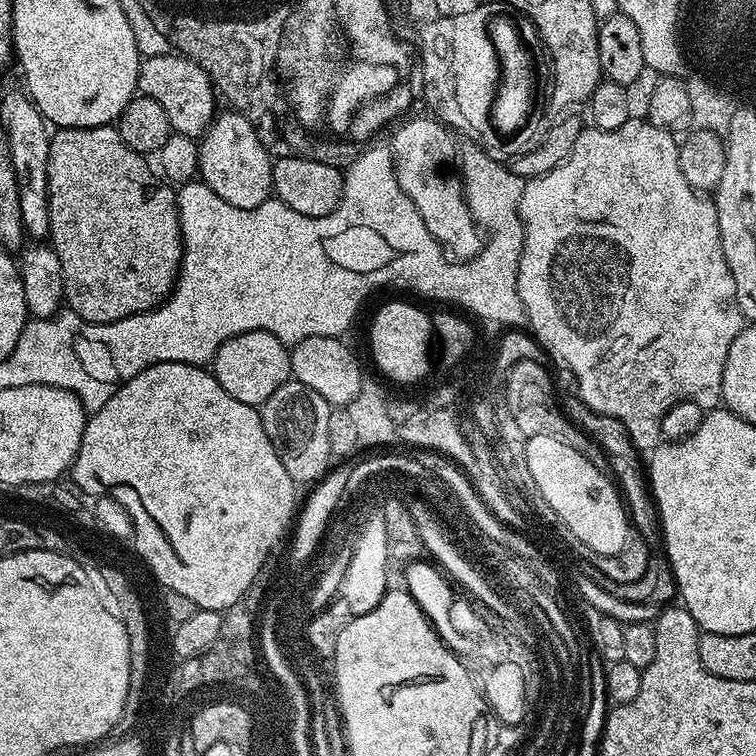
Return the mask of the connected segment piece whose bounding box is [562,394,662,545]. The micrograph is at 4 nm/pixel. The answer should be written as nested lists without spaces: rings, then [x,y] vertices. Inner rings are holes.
[[[571,395],[572,396],[566,398],[563,397],[562,400],[562,407],[568,419],[571,420],[577,428],[587,432],[589,437],[591,437],[597,445],[601,440],[604,440],[604,443],[600,445],[601,449],[605,444],[608,444],[607,448],[612,448],[606,455],[608,460],[616,456],[616,466],[611,469],[610,472],[622,493],[622,499],[628,509],[631,527],[635,529],[635,531],[637,528],[646,543],[659,545],[662,540],[660,514],[649,485],[646,483],[645,465],[643,463],[640,465],[640,459],[642,459],[640,449],[634,446],[634,442],[630,438],[626,426],[622,426],[622,422],[618,422],[618,418],[610,418],[606,414],[596,412],[592,408],[587,408],[583,402],[580,401],[579,395]]]

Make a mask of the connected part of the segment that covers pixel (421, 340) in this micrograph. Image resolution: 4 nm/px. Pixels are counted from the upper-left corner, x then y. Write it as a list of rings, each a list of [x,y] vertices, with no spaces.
[[[392,300],[372,316],[372,329],[368,332],[372,343],[372,360],[384,376],[396,384],[416,384],[428,372],[428,355],[434,350],[432,317],[416,304]]]

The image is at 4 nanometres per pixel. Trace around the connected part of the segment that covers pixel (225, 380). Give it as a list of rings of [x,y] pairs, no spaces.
[[[243,332],[231,336],[216,351],[216,359],[210,365],[216,381],[238,402],[246,402],[253,406],[263,406],[292,374],[292,357],[289,345],[284,344],[269,332]]]

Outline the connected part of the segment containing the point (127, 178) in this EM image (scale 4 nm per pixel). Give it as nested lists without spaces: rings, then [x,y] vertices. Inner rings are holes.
[[[119,127],[56,128],[48,145],[50,226],[47,235],[50,247],[61,260],[63,299],[67,307],[86,324],[109,324],[163,304],[176,287],[184,257],[176,192],[152,173],[141,153],[126,146]]]

